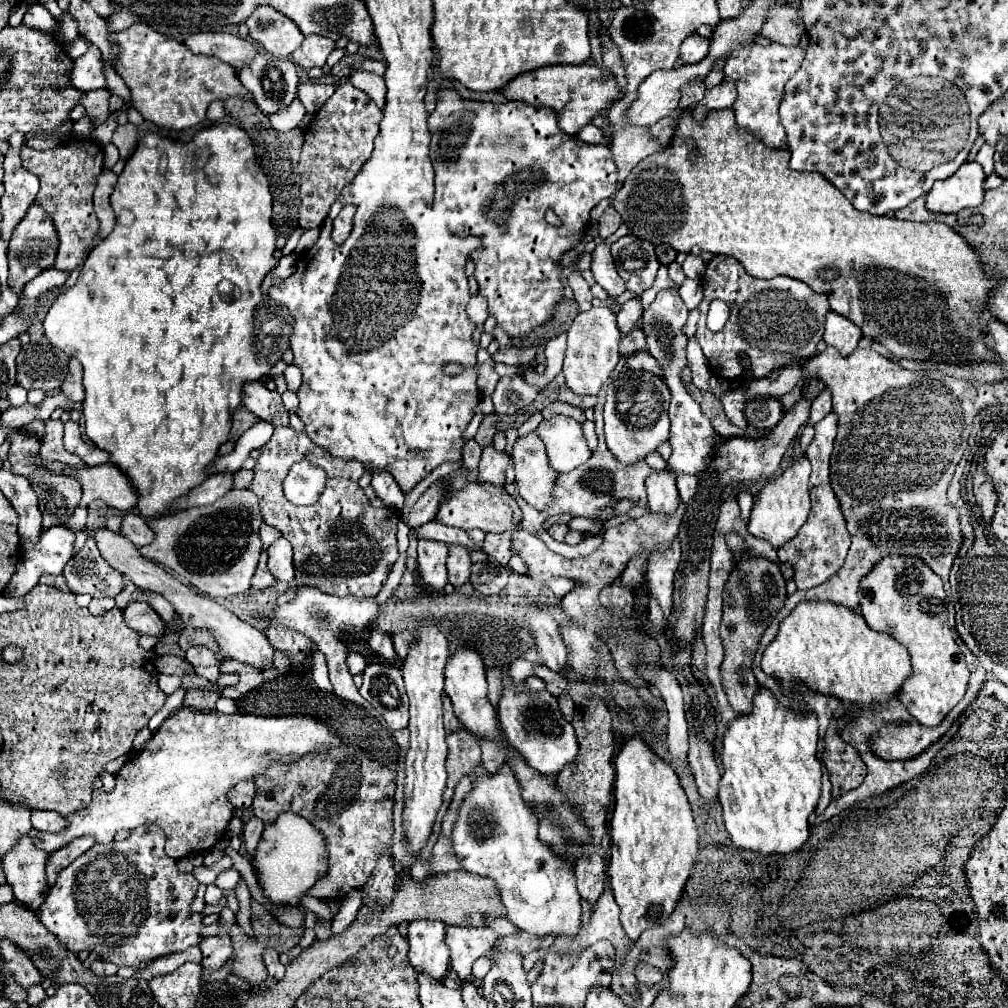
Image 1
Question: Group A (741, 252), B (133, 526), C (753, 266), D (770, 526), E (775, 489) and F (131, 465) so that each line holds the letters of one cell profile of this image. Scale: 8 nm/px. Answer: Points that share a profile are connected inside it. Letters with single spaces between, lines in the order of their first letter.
A C
B
D E
F

